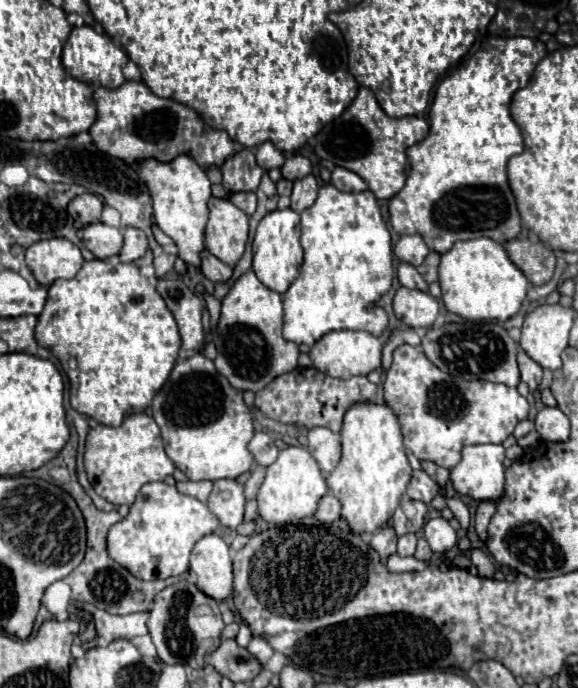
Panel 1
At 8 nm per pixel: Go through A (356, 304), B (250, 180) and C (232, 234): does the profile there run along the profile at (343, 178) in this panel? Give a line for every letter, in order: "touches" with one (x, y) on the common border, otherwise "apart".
A: touches (345, 191)
B: apart
C: apart

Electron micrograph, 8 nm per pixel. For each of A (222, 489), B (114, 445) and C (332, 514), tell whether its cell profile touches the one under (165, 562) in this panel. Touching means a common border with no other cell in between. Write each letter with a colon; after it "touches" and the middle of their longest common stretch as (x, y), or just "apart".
A: touches (214, 515)
B: touches (142, 486)
C: apart

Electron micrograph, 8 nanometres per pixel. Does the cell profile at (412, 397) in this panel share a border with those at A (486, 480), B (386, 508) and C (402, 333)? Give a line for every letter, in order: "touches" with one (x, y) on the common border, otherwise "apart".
A: touches (472, 444)
B: touches (399, 422)
C: touches (399, 346)

